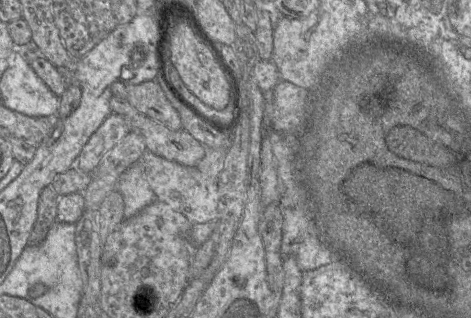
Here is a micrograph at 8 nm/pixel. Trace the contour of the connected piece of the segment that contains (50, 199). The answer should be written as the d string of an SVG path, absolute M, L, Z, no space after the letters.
M51 185L46 186L40 193L37 207L37 218L28 237L27 246L41 244L56 222L57 205L60 196Z

